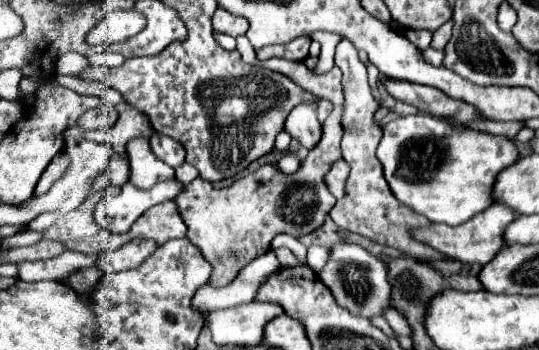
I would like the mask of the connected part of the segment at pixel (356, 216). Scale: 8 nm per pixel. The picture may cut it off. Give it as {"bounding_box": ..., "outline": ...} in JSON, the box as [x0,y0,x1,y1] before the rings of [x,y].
{"bounding_box":[329,39,449,259],"outline":[[[341,39],[335,49],[335,65],[343,71],[343,93],[345,93],[343,131],[345,131],[345,135],[341,141],[341,149],[343,149],[343,159],[351,165],[351,175],[347,181],[345,197],[341,201],[337,201],[329,213],[331,219],[345,231],[363,235],[363,237],[367,237],[375,243],[387,245],[387,247],[395,247],[415,259],[449,259],[443,253],[429,249],[429,245],[421,245],[419,241],[413,241],[411,231],[429,227],[431,221],[413,213],[409,207],[401,205],[393,197],[389,185],[383,177],[381,163],[375,157],[375,149],[381,141],[381,127],[373,123],[373,115],[379,109],[379,103],[375,101],[371,87],[367,83],[367,69],[359,61],[357,49],[347,39]]]}

